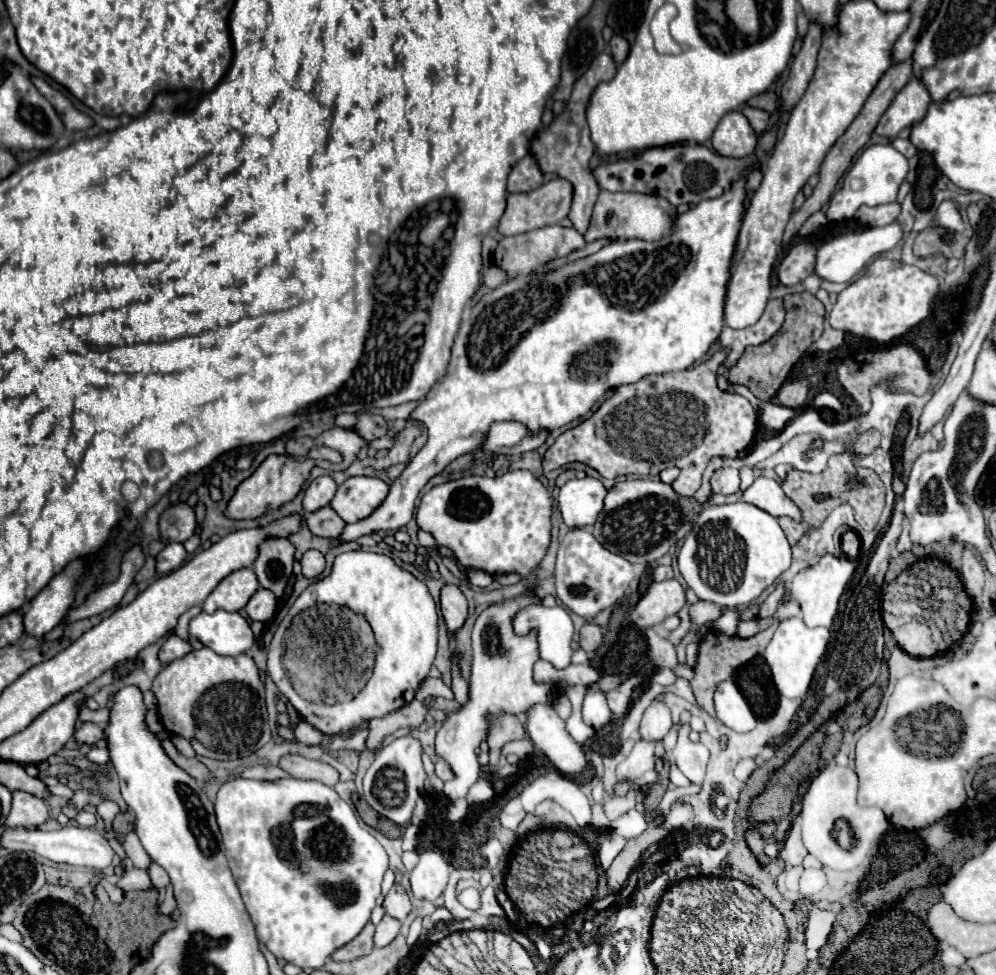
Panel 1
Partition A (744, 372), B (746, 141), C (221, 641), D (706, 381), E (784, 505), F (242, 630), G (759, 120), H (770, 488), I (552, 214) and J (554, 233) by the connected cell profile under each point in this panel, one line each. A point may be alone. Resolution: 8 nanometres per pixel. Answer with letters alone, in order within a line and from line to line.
A
B
C F
D
E H
G
I
J

